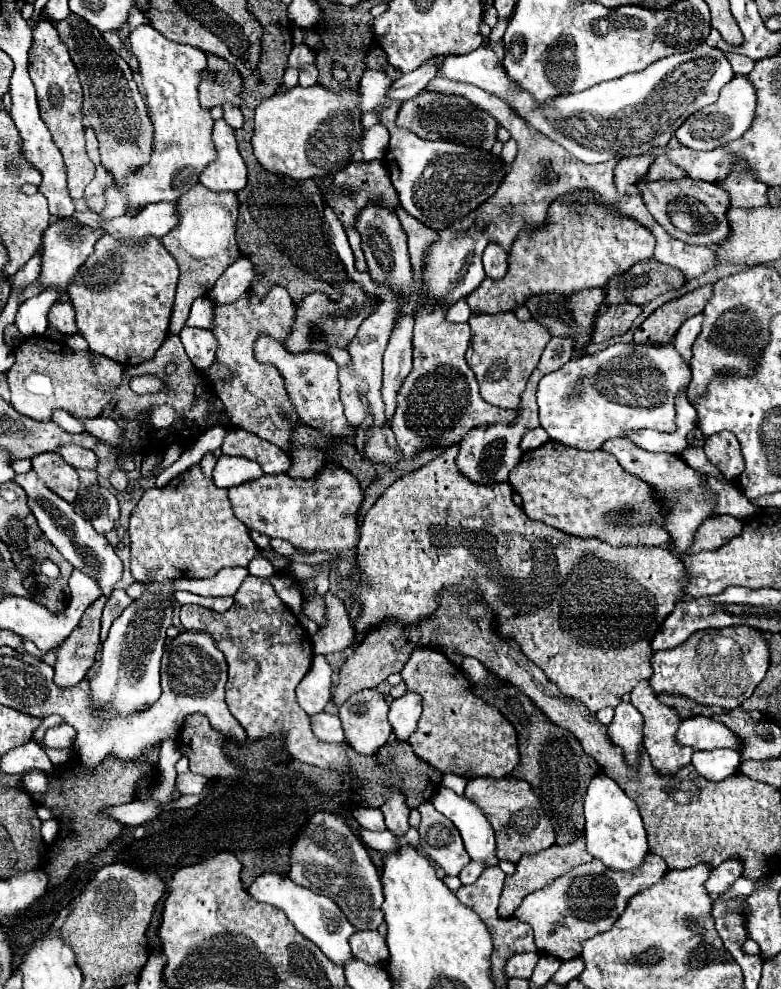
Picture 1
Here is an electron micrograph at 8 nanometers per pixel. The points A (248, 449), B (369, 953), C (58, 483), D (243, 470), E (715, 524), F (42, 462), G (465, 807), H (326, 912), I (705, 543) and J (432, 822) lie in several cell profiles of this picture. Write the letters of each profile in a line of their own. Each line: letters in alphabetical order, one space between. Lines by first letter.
A
B
C F
D
E I
G
H
J

